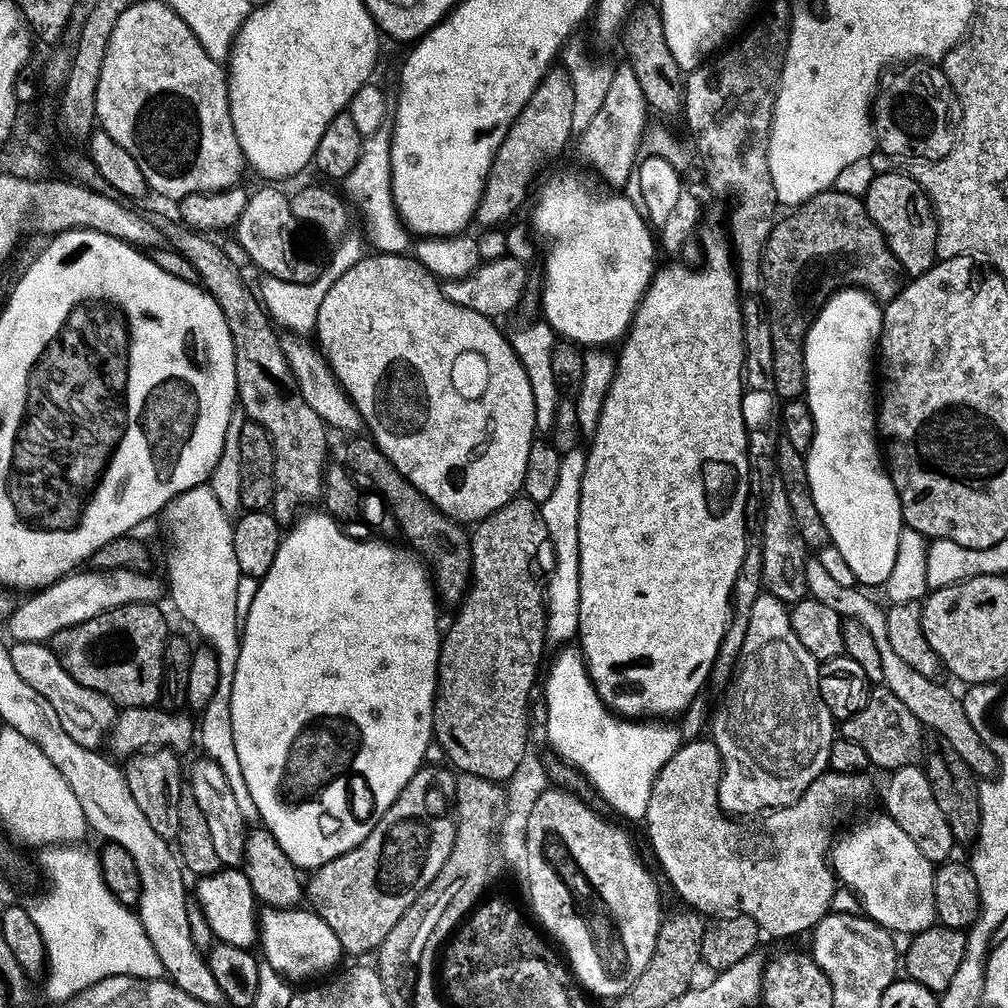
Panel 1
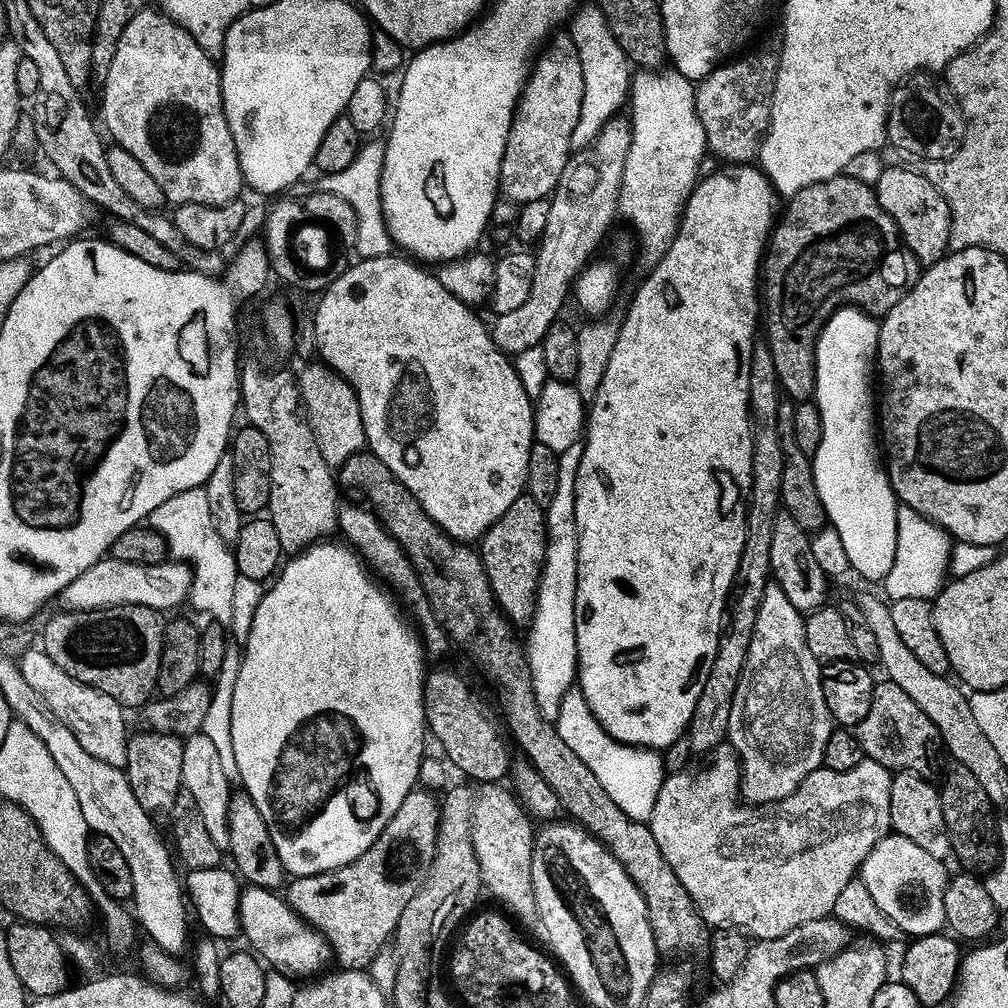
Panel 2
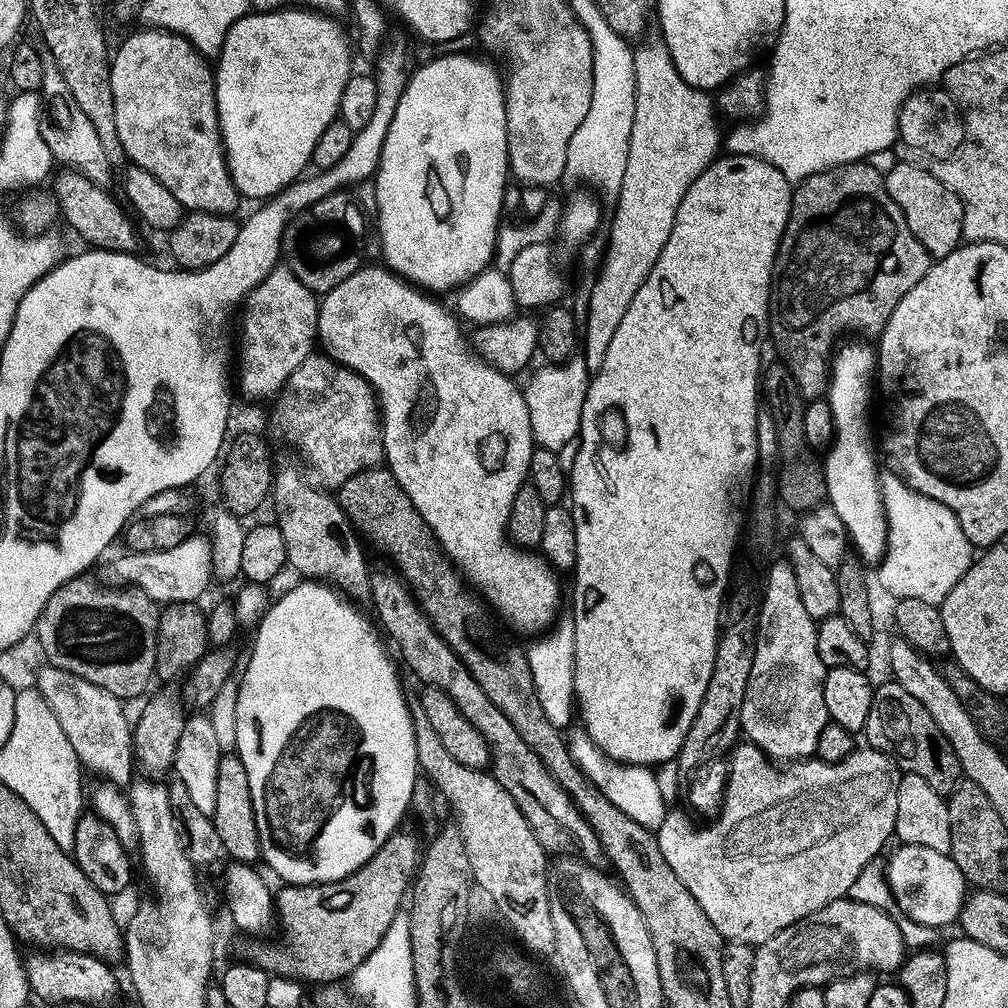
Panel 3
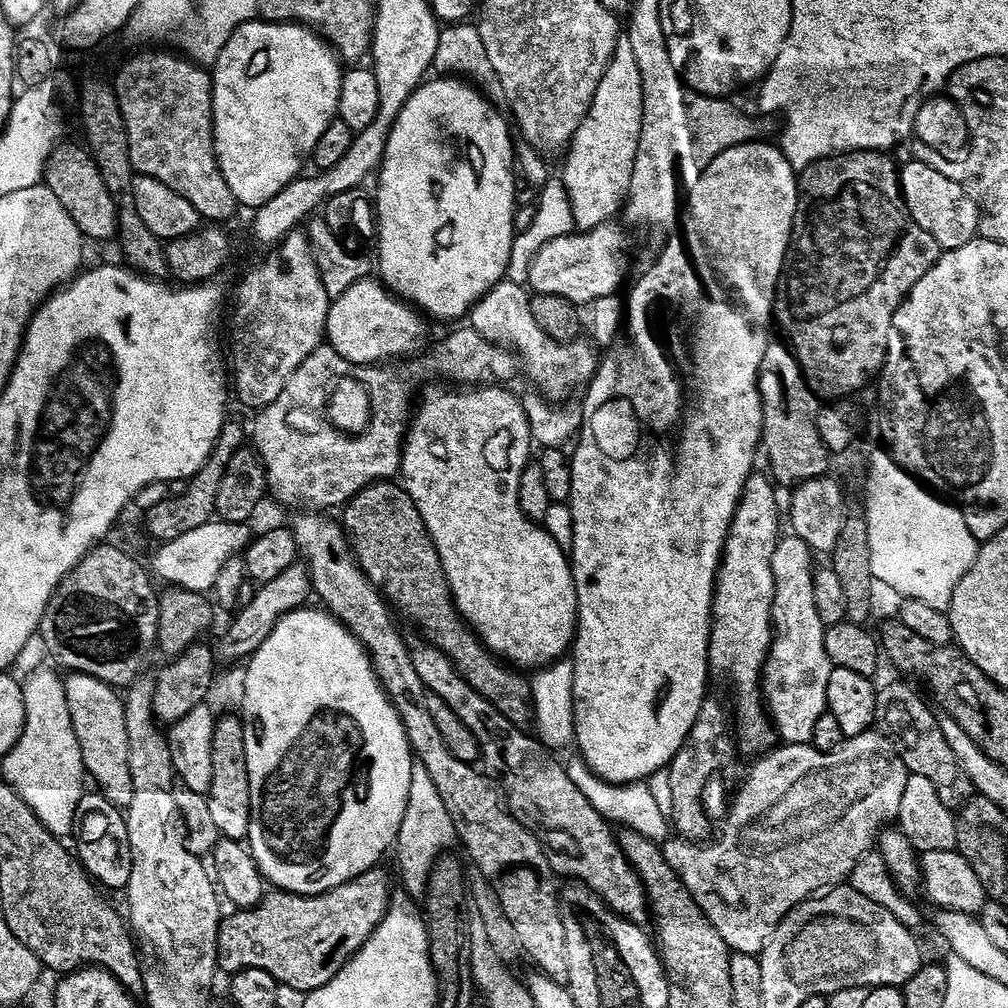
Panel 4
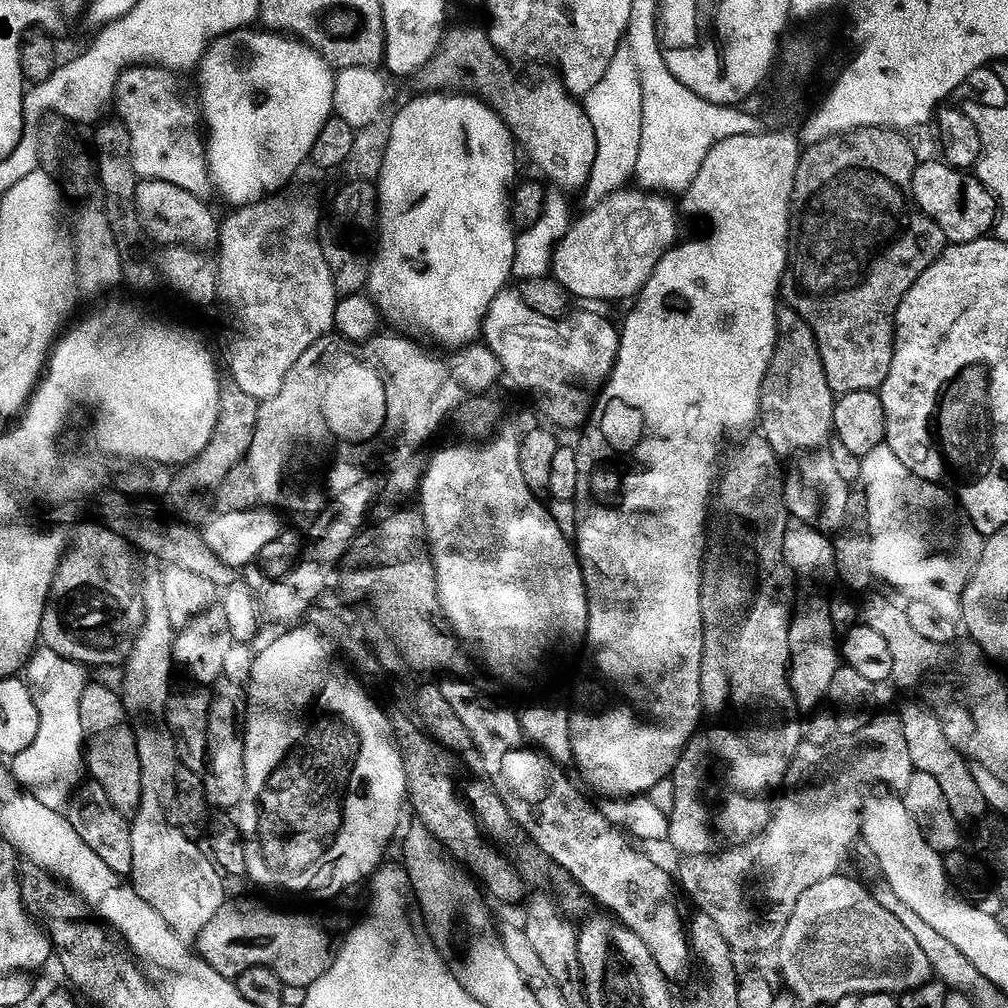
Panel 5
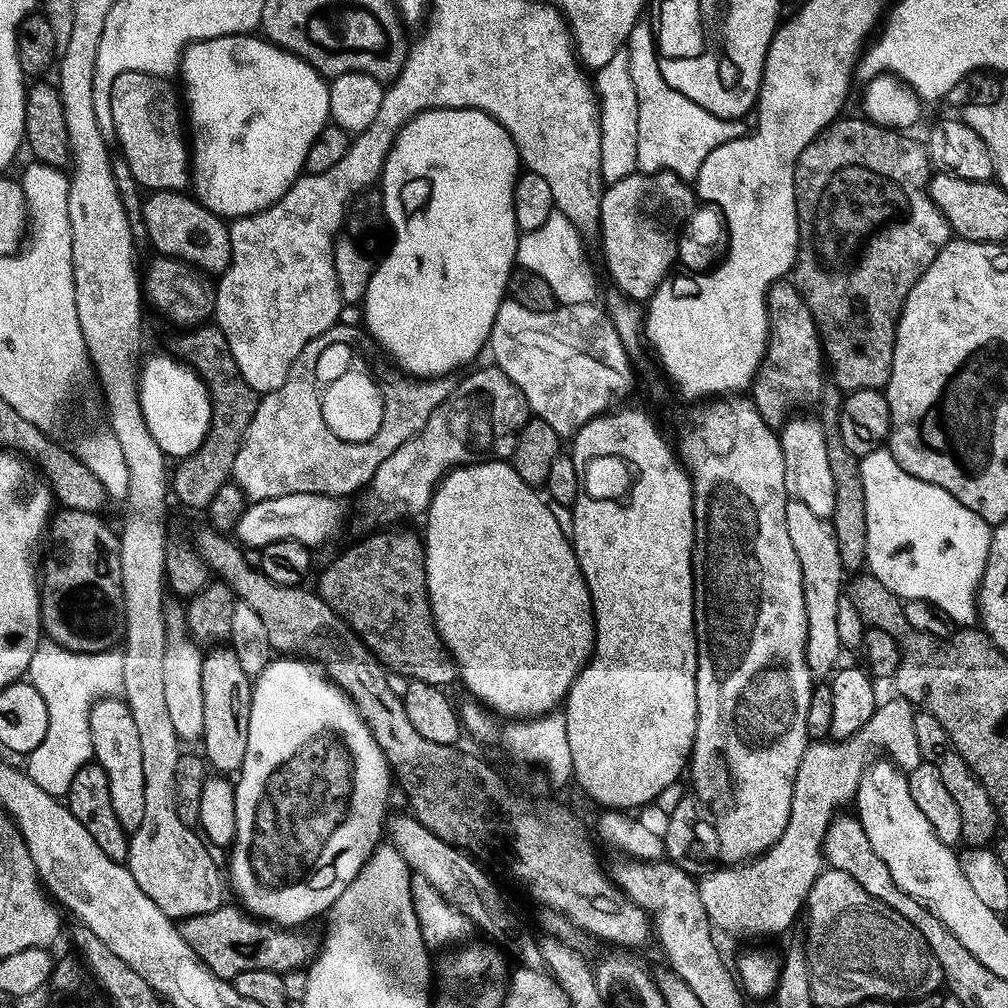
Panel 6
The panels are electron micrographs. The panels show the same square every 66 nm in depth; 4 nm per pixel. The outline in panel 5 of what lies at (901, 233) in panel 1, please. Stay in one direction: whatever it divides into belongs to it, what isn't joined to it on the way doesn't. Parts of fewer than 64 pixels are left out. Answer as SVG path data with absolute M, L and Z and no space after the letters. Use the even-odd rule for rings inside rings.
M921 159L912 175L912 200L942 230L948 244L985 239L993 231L998 209L992 192L975 175L945 164L943 159Z

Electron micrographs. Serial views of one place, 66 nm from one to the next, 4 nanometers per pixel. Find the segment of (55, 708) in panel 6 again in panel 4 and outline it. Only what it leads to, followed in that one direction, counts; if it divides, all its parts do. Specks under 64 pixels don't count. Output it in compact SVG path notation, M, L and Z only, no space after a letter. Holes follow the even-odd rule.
M36 668L28 677L23 677L24 732L18 738L16 745L2 756L2 762L4 762L2 776L11 784L13 790L27 802L32 813L39 818L45 828L53 836L64 838L67 832L69 835L73 831L78 819L76 807L86 788L86 785L84 785L86 773L84 765L80 762L80 747L76 742L70 714L67 710L67 700L64 697L64 681L60 676L56 677L57 669L52 668Z

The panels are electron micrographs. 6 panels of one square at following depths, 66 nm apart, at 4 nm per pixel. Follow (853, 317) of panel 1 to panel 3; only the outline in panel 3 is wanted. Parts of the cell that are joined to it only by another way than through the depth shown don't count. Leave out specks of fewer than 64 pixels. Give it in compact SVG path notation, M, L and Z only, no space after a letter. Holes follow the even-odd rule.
M856 342L860 344L844 344L841 343L839 345L838 351L835 353L834 359L830 364L830 379L828 381L828 391L826 393L826 399L828 405L830 406L830 410L832 411L832 417L834 418L834 426L836 427L836 435L827 449L826 455L828 457L825 460L822 460L822 471L824 474L824 491L826 493L827 503L831 504L834 511L838 514L838 518L842 518L842 522L844 523L844 530L848 533L848 538L851 544L851 547L854 549L855 555L859 557L861 561L865 565L872 564L875 565L877 562L884 559L884 552L888 549L888 523L886 522L886 518L884 517L884 500L880 497L880 476L878 475L878 471L876 472L876 456L878 460L878 452L872 449L872 432L868 429L868 383L873 383L874 369L878 364L878 356L874 351L873 345L872 348L871 343L868 342Z

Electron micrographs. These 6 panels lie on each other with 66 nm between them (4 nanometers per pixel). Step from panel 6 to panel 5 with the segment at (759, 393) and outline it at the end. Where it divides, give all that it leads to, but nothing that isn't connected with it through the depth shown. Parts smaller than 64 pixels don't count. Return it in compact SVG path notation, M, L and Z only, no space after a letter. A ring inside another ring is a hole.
M787 306L776 310L776 347L772 361L760 383L758 432L778 458L820 450L827 445L832 431L834 394L822 374L816 340L804 319Z

